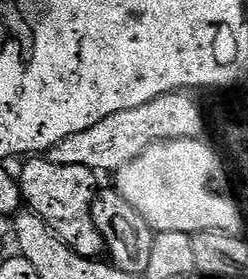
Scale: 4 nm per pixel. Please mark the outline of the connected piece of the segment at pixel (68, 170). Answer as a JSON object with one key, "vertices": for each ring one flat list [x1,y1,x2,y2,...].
{"vertices":[[31,158,24,164,27,165,23,169,18,169,17,179,26,207,38,214,50,226,56,238,78,256,90,260,102,257,105,252,103,239,97,226,93,226,96,173,85,166,57,166,46,158]]}

